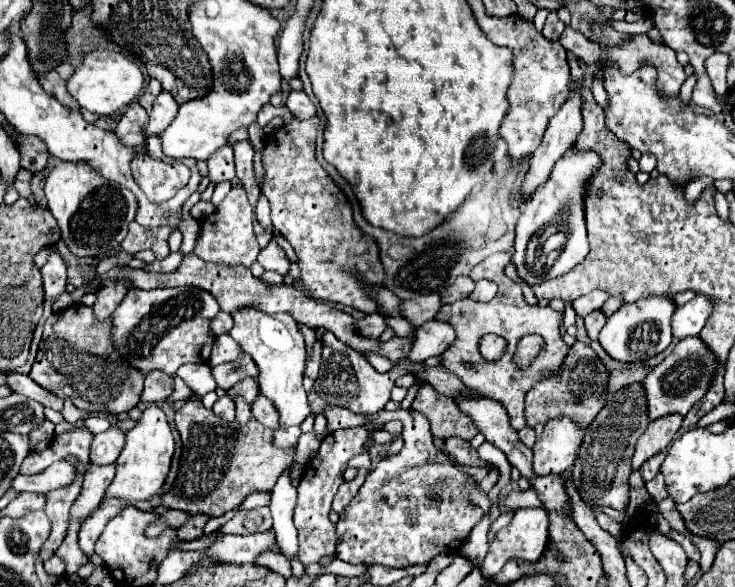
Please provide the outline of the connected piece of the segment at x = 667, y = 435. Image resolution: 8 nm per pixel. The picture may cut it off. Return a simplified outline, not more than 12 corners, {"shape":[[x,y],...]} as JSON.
{"shape":[[682,416],[650,422],[636,442],[632,470],[672,444]]}

